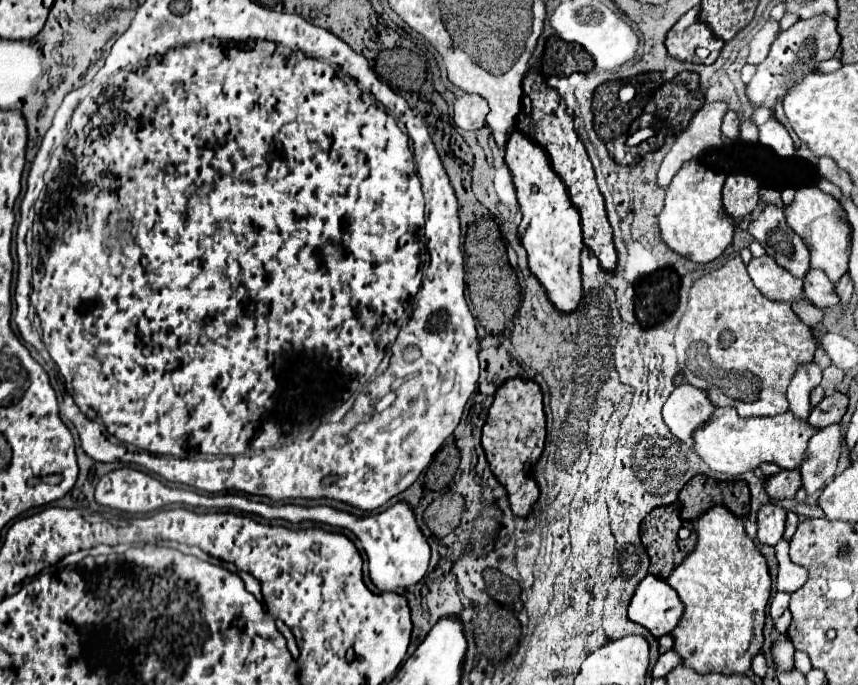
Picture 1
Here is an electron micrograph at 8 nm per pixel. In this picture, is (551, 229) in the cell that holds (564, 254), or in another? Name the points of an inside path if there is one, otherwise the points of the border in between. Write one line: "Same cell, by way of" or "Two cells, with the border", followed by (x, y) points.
Same cell, by way of (555, 242)

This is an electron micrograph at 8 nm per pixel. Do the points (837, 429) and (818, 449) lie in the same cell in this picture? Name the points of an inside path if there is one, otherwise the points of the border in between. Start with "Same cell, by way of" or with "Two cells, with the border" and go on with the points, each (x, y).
Same cell, by way of (826, 438)

